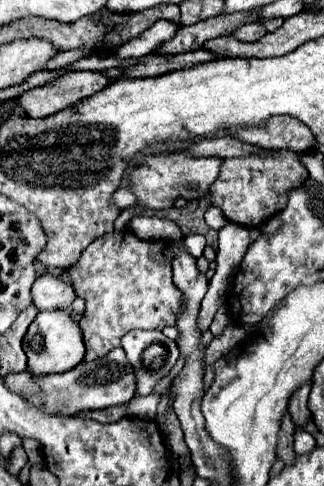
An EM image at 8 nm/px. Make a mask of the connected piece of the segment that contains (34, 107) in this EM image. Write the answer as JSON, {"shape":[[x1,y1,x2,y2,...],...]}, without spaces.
{"shape":[[68,72,50,84,24,92,18,98,18,104,28,116,44,118,94,96,108,84,110,78,102,72]]}

